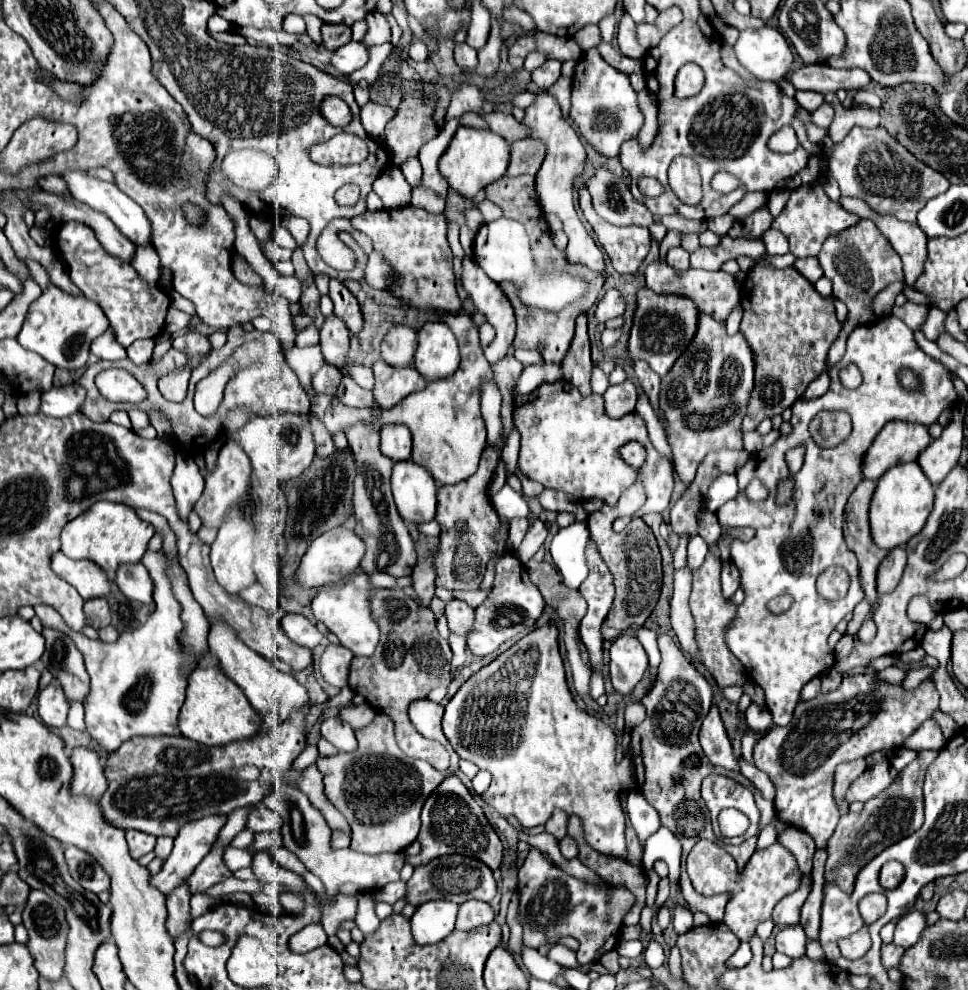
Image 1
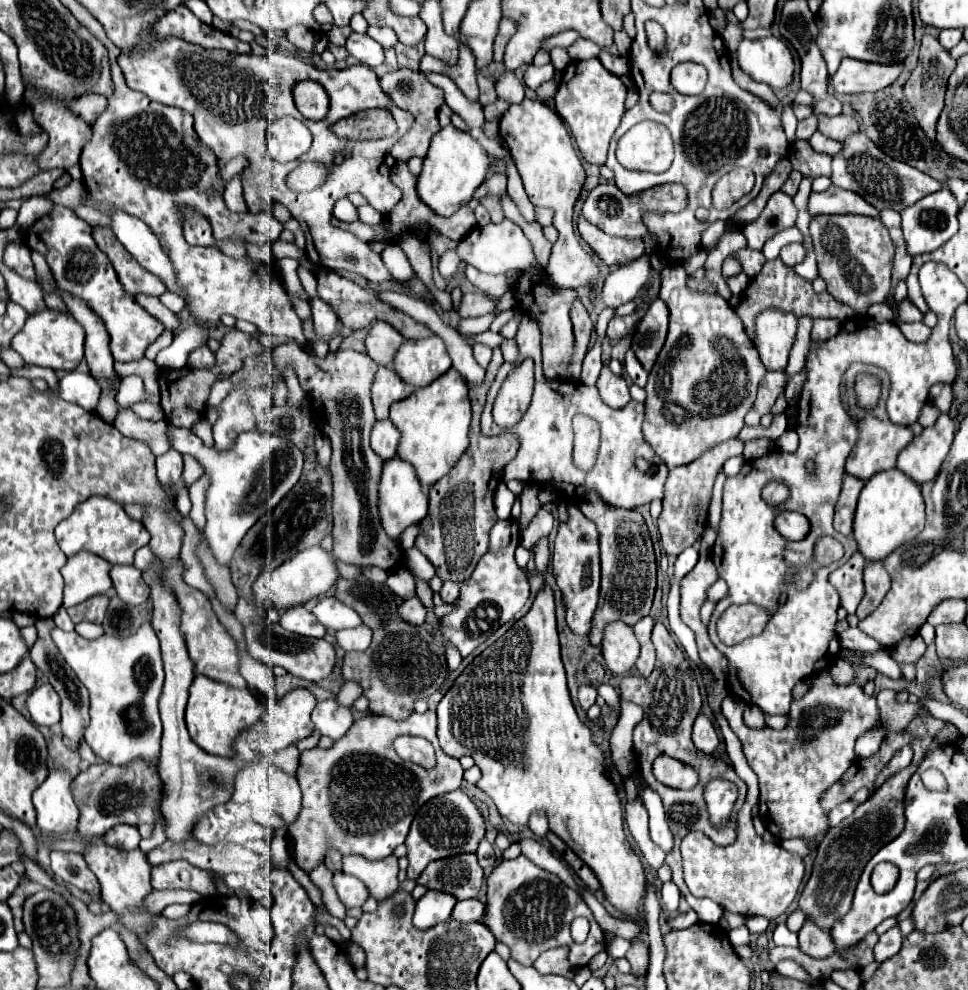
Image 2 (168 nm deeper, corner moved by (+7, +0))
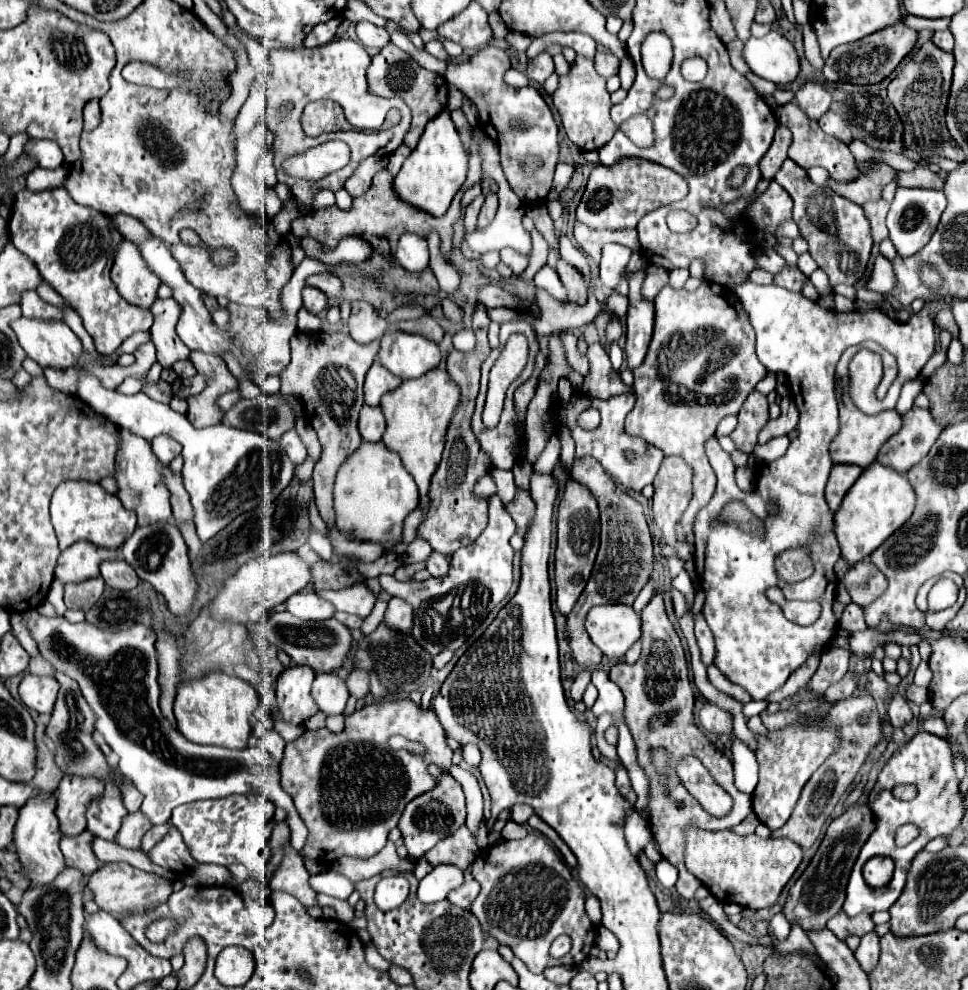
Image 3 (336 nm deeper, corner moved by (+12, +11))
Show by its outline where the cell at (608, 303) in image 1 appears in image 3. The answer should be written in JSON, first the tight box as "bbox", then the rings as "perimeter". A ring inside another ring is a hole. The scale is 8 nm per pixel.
{"bbox":[601,243,631,287],"perimeter":[[[607,243],[603,247],[603,257],[601,257],[601,281],[607,287],[615,287],[619,283],[621,273],[625,271],[627,263],[631,257],[631,249],[617,245],[617,243]]]}

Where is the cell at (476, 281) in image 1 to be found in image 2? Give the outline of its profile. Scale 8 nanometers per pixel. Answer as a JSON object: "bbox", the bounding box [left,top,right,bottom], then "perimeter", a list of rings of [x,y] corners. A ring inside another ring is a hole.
{"bbox":[472,342,492,368],"perimeter":[[[474,342],[472,348],[474,348],[474,358],[478,360],[478,364],[480,364],[482,368],[486,368],[488,362],[490,362],[490,358],[492,358],[492,348],[490,348],[490,346],[484,346],[484,344],[480,344],[480,342]]]}

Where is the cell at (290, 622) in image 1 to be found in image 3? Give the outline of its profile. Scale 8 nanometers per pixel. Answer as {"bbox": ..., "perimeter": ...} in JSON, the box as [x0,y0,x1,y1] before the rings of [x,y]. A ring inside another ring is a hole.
{"bbox":[287,591,335,621],"perimeter":[[[301,591],[287,599],[287,611],[299,619],[323,621],[333,617],[335,607],[331,607],[331,603],[327,603],[327,599],[321,599],[315,591]]]}

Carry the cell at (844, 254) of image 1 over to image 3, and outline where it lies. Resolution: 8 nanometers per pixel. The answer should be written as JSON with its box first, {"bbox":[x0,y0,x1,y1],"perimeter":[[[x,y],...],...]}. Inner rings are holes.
{"bbox":[775,159,873,285],"perimeter":[[[785,159],[781,169],[775,175],[775,181],[791,195],[795,207],[793,207],[793,219],[799,223],[801,237],[809,243],[809,253],[817,261],[819,269],[823,269],[833,285],[845,283],[845,285],[855,285],[855,281],[861,279],[873,239],[871,239],[871,229],[869,221],[863,213],[863,209],[849,199],[843,199],[837,195],[831,187],[821,187],[811,183],[807,171],[799,167],[795,161]]]}

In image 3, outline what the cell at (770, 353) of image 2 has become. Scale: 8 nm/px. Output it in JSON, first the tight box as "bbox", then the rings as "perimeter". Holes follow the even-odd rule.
{"bbox":[693,282,937,701],"perimeter":[[[747,282],[742,285],[729,288],[732,293],[741,299],[745,311],[751,317],[751,325],[757,333],[757,357],[759,361],[769,369],[769,371],[783,371],[787,375],[789,381],[789,389],[791,389],[791,399],[799,409],[799,437],[791,441],[787,453],[767,465],[761,467],[761,477],[757,481],[755,493],[745,493],[735,485],[735,465],[731,463],[729,453],[725,453],[717,441],[717,437],[707,439],[707,457],[711,461],[711,467],[717,473],[717,491],[713,495],[713,499],[707,503],[707,509],[701,509],[697,513],[695,525],[693,525],[693,535],[695,535],[695,569],[697,573],[701,573],[701,587],[705,591],[705,605],[703,605],[703,617],[715,637],[715,667],[735,685],[741,685],[753,701],[761,701],[767,699],[773,691],[777,691],[787,677],[805,663],[805,659],[819,649],[821,645],[825,647],[831,637],[835,635],[835,617],[831,611],[833,599],[835,599],[835,589],[837,589],[837,575],[833,571],[833,565],[839,559],[839,545],[835,539],[835,533],[831,529],[833,525],[833,513],[827,507],[825,501],[825,483],[829,479],[829,471],[833,467],[833,461],[829,457],[829,443],[835,439],[837,431],[839,431],[839,413],[837,413],[837,397],[835,397],[835,367],[837,361],[841,359],[841,353],[849,347],[849,345],[859,345],[867,339],[879,343],[881,347],[885,347],[889,353],[893,353],[897,357],[899,363],[899,375],[895,379],[895,383],[889,387],[887,395],[885,395],[885,409],[895,409],[899,391],[903,387],[903,383],[907,379],[913,379],[919,375],[919,371],[923,369],[923,365],[929,361],[929,357],[935,353],[935,343],[937,343],[937,335],[935,335],[935,323],[927,313],[927,307],[921,309],[919,313],[911,315],[907,323],[897,323],[893,319],[889,319],[883,311],[869,311],[869,313],[859,313],[859,311],[851,311],[851,313],[841,313],[837,309],[823,309],[819,303],[803,297],[801,293],[793,293],[787,291],[783,287],[777,285],[756,285],[752,282]],[[765,475],[765,477],[763,477]],[[731,499],[741,499],[741,501],[749,501],[749,509],[767,523],[767,531],[763,539],[751,537],[745,531],[739,531],[737,527],[725,525],[725,527],[713,527],[711,521],[713,517],[717,517],[723,509],[723,505]],[[775,505],[777,513],[769,513],[767,507]],[[793,547],[807,547],[809,549],[809,557],[813,561],[813,575],[809,579],[803,579],[799,583],[787,583],[783,581],[777,573],[775,573],[775,559],[785,551],[785,549],[793,549]],[[777,585],[785,599],[803,599],[803,601],[817,601],[821,605],[821,617],[813,623],[813,625],[797,625],[791,623],[781,607],[777,603],[771,603],[765,595],[767,587]]]}

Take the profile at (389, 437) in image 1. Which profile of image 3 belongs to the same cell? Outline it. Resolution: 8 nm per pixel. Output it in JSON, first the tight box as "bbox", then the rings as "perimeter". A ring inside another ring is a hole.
{"bbox":[359,405,385,441],"perimeter":[[[363,405],[363,411],[359,413],[359,433],[365,441],[381,441],[385,431],[385,417],[381,413],[381,407],[369,407]]]}

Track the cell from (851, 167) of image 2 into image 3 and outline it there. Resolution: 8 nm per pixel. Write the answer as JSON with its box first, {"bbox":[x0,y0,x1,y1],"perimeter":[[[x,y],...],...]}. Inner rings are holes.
{"bbox":[899,167,943,189],"perimeter":[[[917,167],[909,173],[899,173],[901,187],[921,187],[921,189],[943,189],[943,179],[929,167]]]}

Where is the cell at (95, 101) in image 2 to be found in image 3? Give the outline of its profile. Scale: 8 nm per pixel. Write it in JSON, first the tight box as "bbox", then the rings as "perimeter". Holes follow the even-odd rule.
{"bbox":[83,99,101,131],"perimeter":[[[93,99],[85,105],[85,125],[83,131],[93,131],[101,121],[101,109],[99,109],[99,101]]]}

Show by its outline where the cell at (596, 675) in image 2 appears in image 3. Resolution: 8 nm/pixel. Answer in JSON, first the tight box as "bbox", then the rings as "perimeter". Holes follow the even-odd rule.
{"bbox":[567,457,653,669],"perimeter":[[[575,457],[571,467],[571,477],[577,483],[589,487],[589,491],[595,495],[601,509],[601,545],[593,565],[593,573],[581,597],[577,599],[571,615],[567,615],[567,635],[569,635],[571,653],[581,667],[593,669],[601,663],[603,653],[591,643],[583,627],[587,611],[595,605],[607,605],[607,603],[633,605],[635,597],[639,595],[643,585],[649,581],[653,571],[653,543],[651,543],[651,533],[643,515],[641,503],[635,501],[631,495],[623,493],[613,483],[613,479],[603,471],[599,461],[595,461],[593,457],[579,457],[579,459]]]}

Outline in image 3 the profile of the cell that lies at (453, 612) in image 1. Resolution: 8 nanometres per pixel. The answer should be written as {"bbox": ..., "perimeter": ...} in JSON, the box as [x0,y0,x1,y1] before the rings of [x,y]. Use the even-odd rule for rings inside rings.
{"bbox":[425,551,449,577],"perimeter":[[[431,551],[429,557],[425,559],[425,569],[433,575],[433,577],[443,577],[449,569],[449,557],[447,555],[439,555],[439,551]]]}

